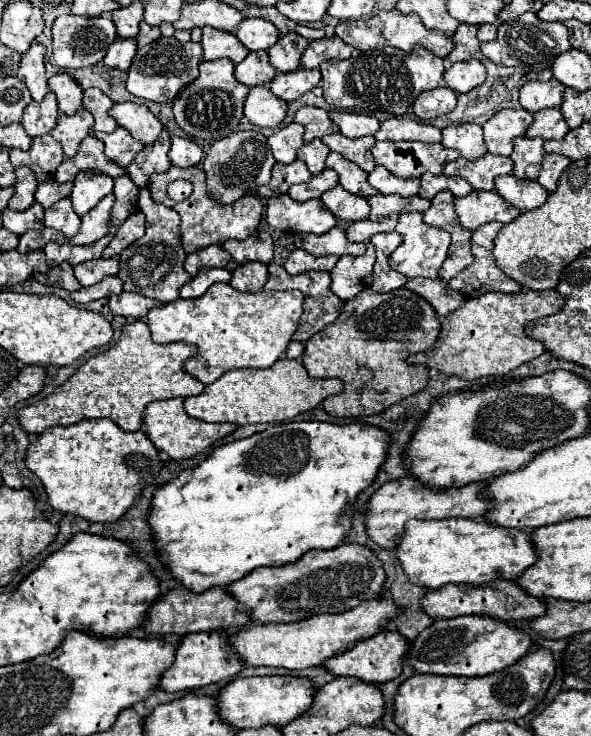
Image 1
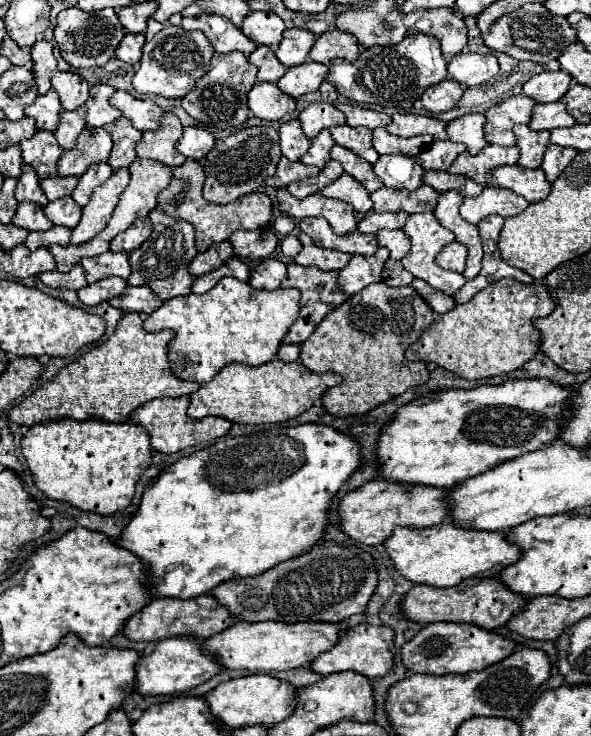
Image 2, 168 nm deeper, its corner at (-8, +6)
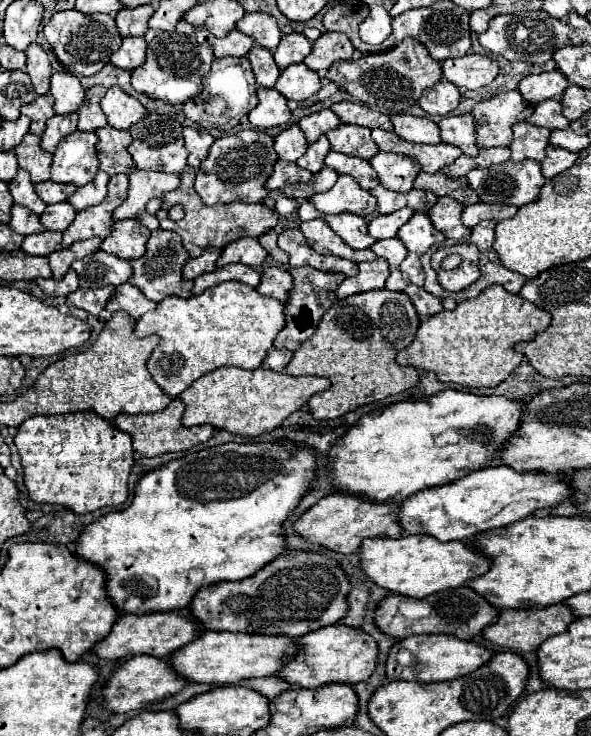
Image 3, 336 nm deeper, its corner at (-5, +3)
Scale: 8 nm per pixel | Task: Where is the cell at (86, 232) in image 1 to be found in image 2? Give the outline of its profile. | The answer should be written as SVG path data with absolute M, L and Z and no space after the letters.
M119 169L107 183L103 183L93 191L91 201L83 207L83 217L79 225L73 229L73 235L71 235L73 245L81 245L93 239L99 231L103 231L127 183L129 183L129 171Z

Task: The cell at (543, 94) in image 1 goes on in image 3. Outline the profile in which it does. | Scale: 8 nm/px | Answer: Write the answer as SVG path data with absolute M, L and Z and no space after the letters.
M552 70L524 76L518 84L518 90L530 104L538 104L548 98L560 98L566 86L568 86L566 76L560 70Z

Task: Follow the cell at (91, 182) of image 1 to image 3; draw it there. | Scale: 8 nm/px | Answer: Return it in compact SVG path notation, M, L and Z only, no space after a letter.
M98 170L96 178L94 178L92 182L88 182L86 186L78 188L78 190L68 198L68 202L70 202L76 210L86 210L86 208L90 208L90 206L100 204L100 202L104 200L104 196L106 196L106 184L108 184L108 180L110 180L110 176L104 174L102 170Z

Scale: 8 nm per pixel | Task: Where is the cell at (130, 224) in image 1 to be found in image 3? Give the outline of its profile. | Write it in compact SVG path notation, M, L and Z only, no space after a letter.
M128 218L128 220L116 222L116 232L112 232L100 244L100 250L110 252L124 260L134 260L146 254L148 238L150 238L150 230L142 226L138 218Z

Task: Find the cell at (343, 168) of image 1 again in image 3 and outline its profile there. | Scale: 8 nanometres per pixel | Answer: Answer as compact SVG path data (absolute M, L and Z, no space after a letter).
M330 152L324 162L328 168L336 170L338 174L352 176L364 190L372 190L376 184L380 184L378 174L374 172L374 168L370 166L368 160L362 160L356 156L346 156L340 152Z

